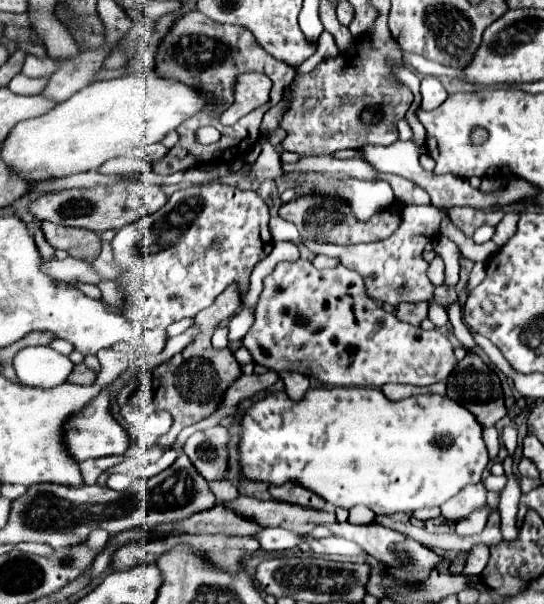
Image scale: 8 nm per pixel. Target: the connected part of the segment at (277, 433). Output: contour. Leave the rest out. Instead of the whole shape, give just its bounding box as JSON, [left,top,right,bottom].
[239,388,489,514]

